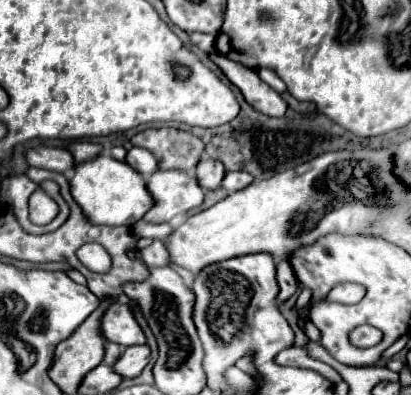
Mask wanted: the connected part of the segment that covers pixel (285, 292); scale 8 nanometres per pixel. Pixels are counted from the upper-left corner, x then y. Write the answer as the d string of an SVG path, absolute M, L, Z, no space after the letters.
M279 261L277 263L277 281L279 281L279 287L281 287L281 291L277 295L277 303L285 303L299 289L297 277L295 277L293 267L291 267L289 261Z

